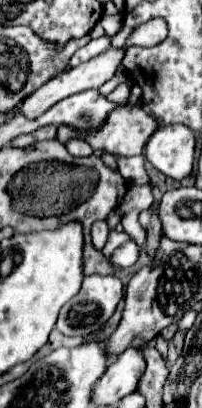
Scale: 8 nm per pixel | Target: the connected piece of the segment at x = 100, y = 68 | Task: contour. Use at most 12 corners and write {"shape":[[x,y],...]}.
{"shape":[[126,49],[98,57],[66,69],[22,103],[26,117],[54,103],[98,89],[112,79]]}

